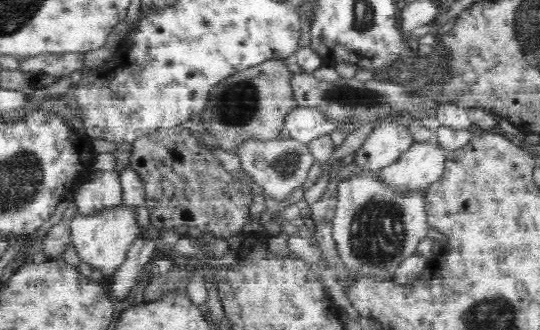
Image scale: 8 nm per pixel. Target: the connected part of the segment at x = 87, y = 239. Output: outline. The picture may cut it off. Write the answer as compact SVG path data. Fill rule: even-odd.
M123 203L117 208L107 209L103 212L89 213L89 215L78 213L72 219L70 230L74 249L80 257L80 261L101 271L107 278L112 276L125 261L133 242L139 238L136 212Z

